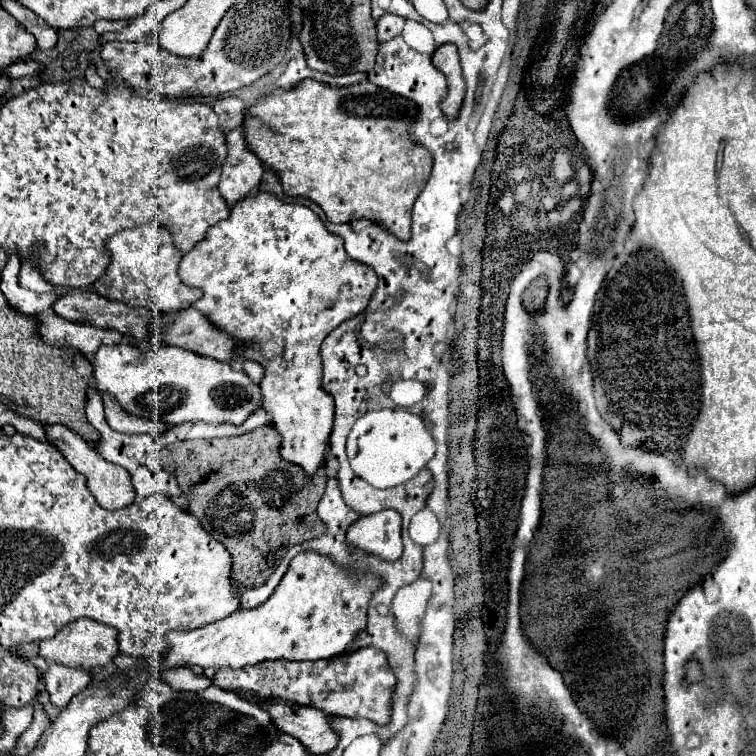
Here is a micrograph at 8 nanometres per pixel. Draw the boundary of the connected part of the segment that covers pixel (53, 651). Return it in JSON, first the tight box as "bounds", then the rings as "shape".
{"bounds":[40,620,118,668],"shape":[[[76,620],[70,626],[58,630],[58,634],[54,638],[48,638],[44,642],[40,642],[40,656],[54,660],[58,664],[64,666],[72,666],[72,668],[106,668],[118,650],[118,640],[116,640],[116,628],[110,628],[106,624],[100,624],[96,620]]]}

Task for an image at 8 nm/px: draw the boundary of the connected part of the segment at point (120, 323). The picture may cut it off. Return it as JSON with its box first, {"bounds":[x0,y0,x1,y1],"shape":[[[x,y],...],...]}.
{"bounds":[52,290,154,338],"shape":[[[72,290],[68,294],[64,294],[62,298],[58,298],[52,306],[52,310],[66,318],[66,320],[72,320],[72,322],[78,322],[78,324],[90,324],[90,326],[96,326],[96,328],[108,328],[108,330],[118,330],[122,334],[132,334],[136,338],[146,338],[148,336],[148,330],[146,330],[146,324],[154,318],[154,314],[150,310],[144,310],[144,308],[132,308],[132,306],[126,306],[122,302],[110,302],[106,298],[100,298],[96,296],[96,292],[90,292],[90,290]]]}

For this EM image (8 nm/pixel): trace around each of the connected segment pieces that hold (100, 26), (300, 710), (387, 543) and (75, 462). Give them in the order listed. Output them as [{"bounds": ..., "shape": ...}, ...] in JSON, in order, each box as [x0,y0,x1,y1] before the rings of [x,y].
[{"bounds":[94,20,128,34],"shape":[[[98,20],[96,24],[94,24],[94,30],[96,30],[96,34],[104,34],[104,32],[118,32],[118,30],[122,30],[124,26],[126,26],[128,22],[124,20],[124,22],[120,22],[120,20]]]},{"bounds":[237,694,338,754],"shape":[[[237,694],[239,697],[266,708],[278,726],[278,730],[300,738],[300,742],[312,752],[312,754],[326,754],[338,746],[338,732],[330,726],[330,716],[322,710],[300,706],[283,700],[258,702],[250,696]]]},{"bounds":[346,510,402,560],"shape":[[[396,510],[362,516],[346,536],[350,546],[378,554],[382,560],[398,560],[402,554],[402,518]]]},{"bounds":[46,426,136,510],"shape":[[[46,426],[46,434],[48,434],[50,442],[62,452],[62,456],[72,464],[72,468],[86,478],[86,486],[92,492],[92,496],[98,500],[100,506],[104,506],[106,510],[118,510],[118,508],[124,508],[134,502],[136,494],[134,494],[132,482],[130,482],[130,476],[124,468],[100,458],[100,454],[92,448],[92,444],[84,442],[78,434],[74,434],[66,426]]]}]

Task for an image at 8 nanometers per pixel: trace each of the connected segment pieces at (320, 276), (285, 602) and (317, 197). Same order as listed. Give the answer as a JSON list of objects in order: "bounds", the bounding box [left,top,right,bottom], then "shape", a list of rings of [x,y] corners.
[{"bounds":[180,192,376,476],"shape":[[[260,192],[256,196],[248,196],[244,198],[242,202],[238,202],[228,220],[220,220],[218,224],[214,224],[210,230],[208,230],[208,236],[198,242],[188,254],[184,254],[182,262],[180,262],[180,278],[188,284],[188,286],[198,286],[204,290],[204,296],[192,304],[192,308],[208,314],[208,318],[222,330],[226,330],[230,336],[238,338],[238,342],[242,342],[238,346],[238,354],[242,358],[250,358],[250,360],[256,360],[260,364],[266,366],[266,374],[260,382],[262,386],[262,408],[272,416],[274,420],[274,428],[278,430],[278,434],[282,436],[282,446],[280,446],[280,454],[286,462],[292,462],[292,464],[298,464],[308,476],[314,476],[316,468],[320,468],[324,464],[324,456],[326,456],[326,446],[328,446],[328,440],[330,440],[330,432],[332,432],[332,424],[334,424],[334,398],[328,396],[322,386],[320,386],[320,376],[322,376],[322,362],[320,362],[320,346],[324,342],[324,338],[336,328],[340,326],[344,320],[348,318],[354,318],[358,314],[362,314],[366,308],[368,308],[368,302],[370,298],[374,296],[374,290],[376,290],[376,272],[370,268],[370,266],[364,266],[356,260],[352,260],[346,250],[344,250],[344,242],[340,236],[336,234],[330,234],[326,230],[326,226],[322,224],[322,220],[306,206],[302,204],[286,204],[282,200],[276,198],[276,194],[270,194],[270,192]]]},{"bounds":[164,550,382,670],"shape":[[[302,550],[292,558],[284,578],[264,604],[232,612],[222,620],[198,626],[194,630],[170,632],[168,634],[170,652],[164,656],[166,668],[198,664],[202,668],[218,670],[222,666],[242,668],[248,664],[260,664],[264,660],[302,662],[302,660],[328,660],[332,656],[344,654],[352,646],[356,636],[366,628],[366,614],[372,594],[376,592],[376,586],[382,586],[382,578],[372,574],[368,568],[356,572],[340,564],[334,564],[330,556],[318,554],[316,550]]]},{"bounds":[246,80,432,238],"shape":[[[304,80],[292,90],[276,90],[260,98],[246,112],[246,142],[250,150],[272,170],[278,172],[284,192],[292,198],[302,196],[316,202],[330,222],[342,224],[366,218],[386,226],[396,238],[410,238],[412,206],[432,172],[432,154],[424,150],[408,132],[408,108],[412,122],[418,106],[398,94],[386,92],[372,82],[358,82],[336,88],[316,80]]]}]

